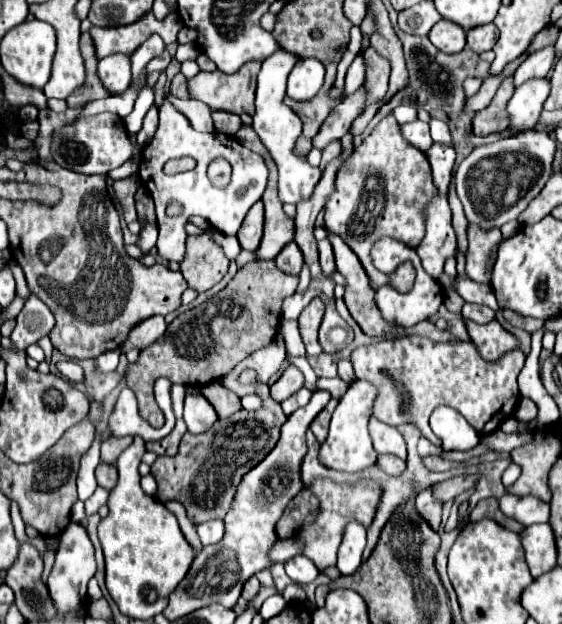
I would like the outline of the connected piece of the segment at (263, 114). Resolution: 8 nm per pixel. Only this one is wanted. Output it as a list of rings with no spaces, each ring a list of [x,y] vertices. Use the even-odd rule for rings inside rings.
[[[276,50],[270,58],[266,58],[262,62],[262,70],[258,74],[258,90],[256,90],[256,112],[254,112],[254,122],[252,128],[256,130],[256,134],[260,136],[260,140],[264,142],[264,146],[268,148],[272,160],[278,166],[278,192],[280,192],[280,200],[282,202],[290,202],[290,204],[298,204],[300,200],[310,198],[316,182],[320,180],[320,170],[310,166],[304,158],[298,158],[294,154],[294,144],[298,140],[298,136],[302,134],[302,122],[300,118],[282,102],[286,96],[286,78],[290,74],[290,70],[296,64],[296,56],[286,52],[286,50]]]

